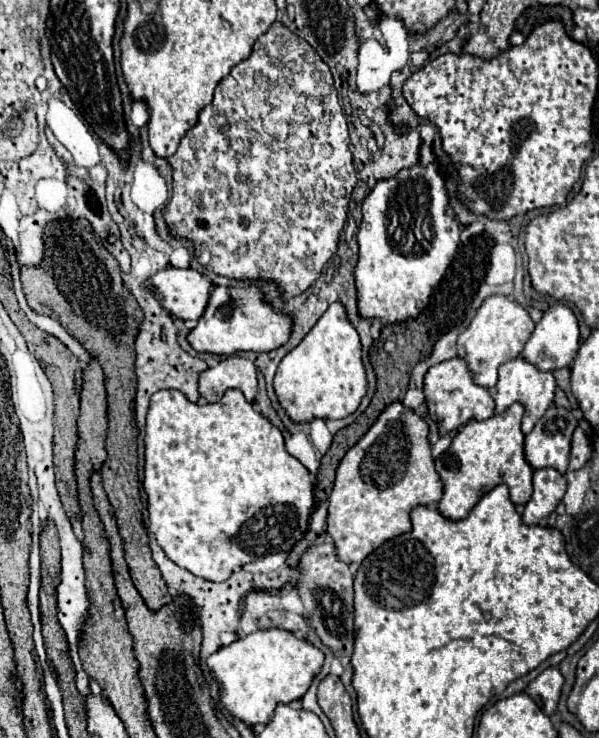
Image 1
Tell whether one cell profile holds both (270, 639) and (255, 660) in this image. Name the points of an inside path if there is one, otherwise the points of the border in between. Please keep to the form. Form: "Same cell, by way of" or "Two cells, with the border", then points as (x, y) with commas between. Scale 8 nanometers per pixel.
Same cell, by way of (260, 648)

